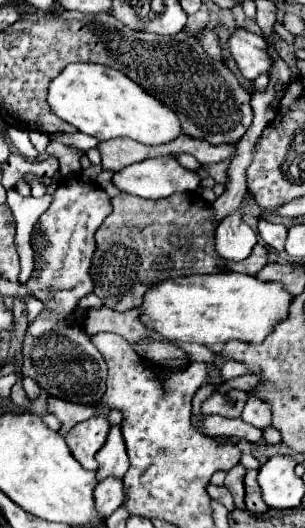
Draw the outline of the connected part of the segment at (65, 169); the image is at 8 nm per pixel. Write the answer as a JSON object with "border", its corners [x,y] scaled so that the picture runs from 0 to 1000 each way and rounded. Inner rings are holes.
{"border":[[[170,267],[151,282],[164,294],[184,294],[190,305],[197,305],[197,324],[210,335],[230,335],[230,331],[256,331],[262,328],[262,297],[275,290],[243,290],[243,282],[230,282],[223,275],[203,275],[203,271],[184,271]]]}

